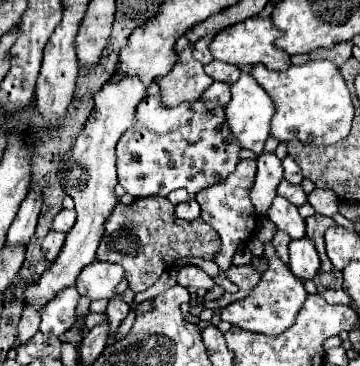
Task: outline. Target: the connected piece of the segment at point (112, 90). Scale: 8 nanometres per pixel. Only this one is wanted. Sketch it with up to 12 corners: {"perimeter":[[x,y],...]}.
{"perimeter":[[117,76],[95,108],[59,182],[77,222],[51,268],[25,290],[35,308],[73,286],[95,260],[115,198],[115,144],[147,96]]}

